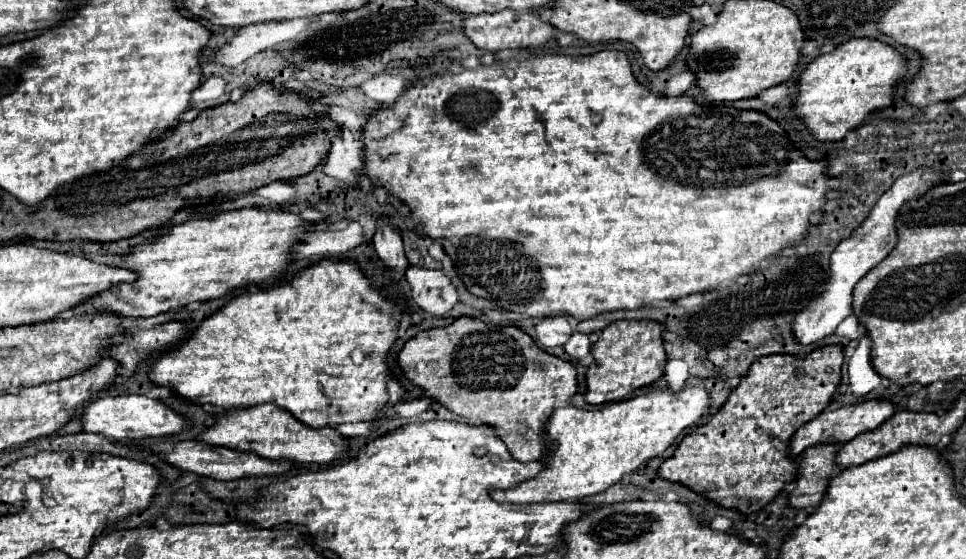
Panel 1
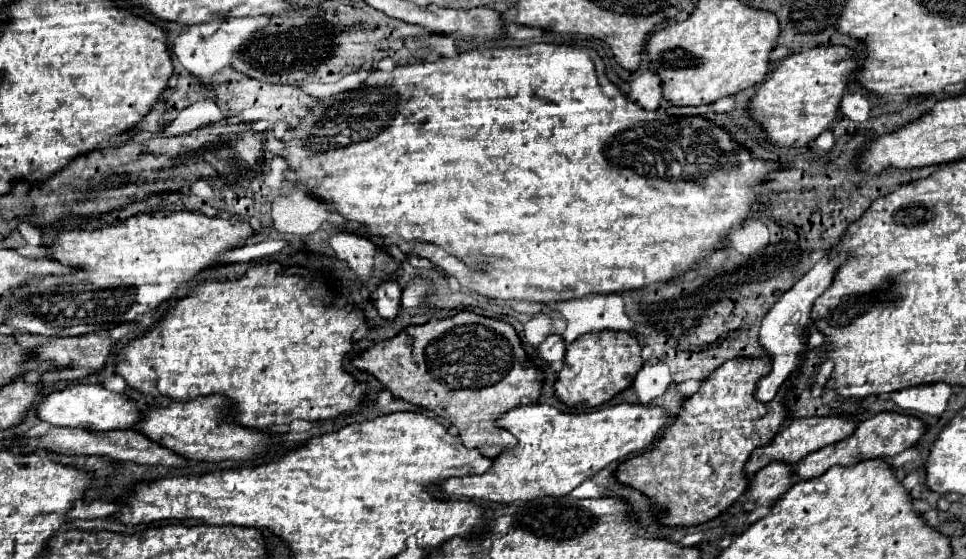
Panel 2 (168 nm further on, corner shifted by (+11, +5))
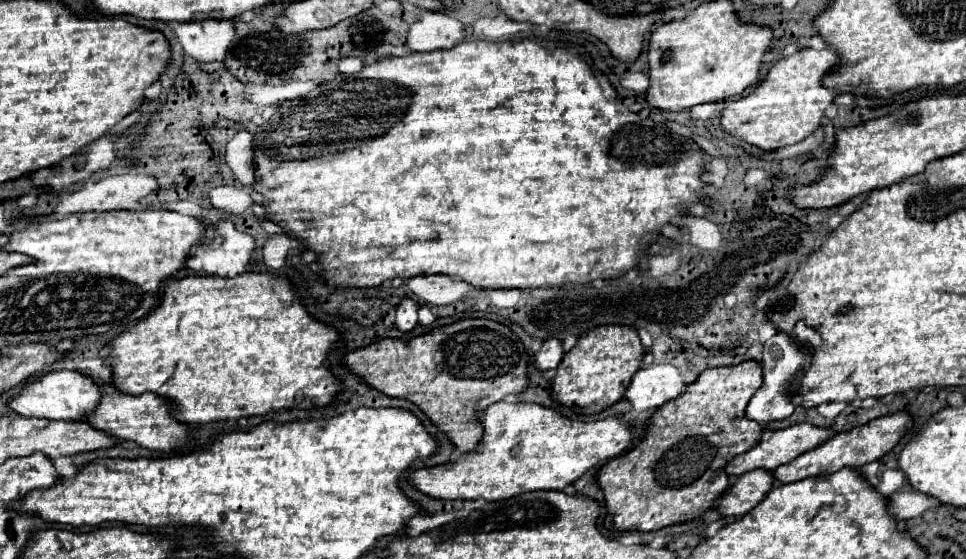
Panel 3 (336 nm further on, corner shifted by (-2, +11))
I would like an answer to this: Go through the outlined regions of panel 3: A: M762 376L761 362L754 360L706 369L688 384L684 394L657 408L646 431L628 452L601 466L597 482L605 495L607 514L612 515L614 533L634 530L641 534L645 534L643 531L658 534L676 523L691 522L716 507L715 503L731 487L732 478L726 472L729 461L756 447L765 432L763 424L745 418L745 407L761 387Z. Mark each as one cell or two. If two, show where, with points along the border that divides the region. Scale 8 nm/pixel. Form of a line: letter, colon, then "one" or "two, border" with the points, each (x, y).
A: one

